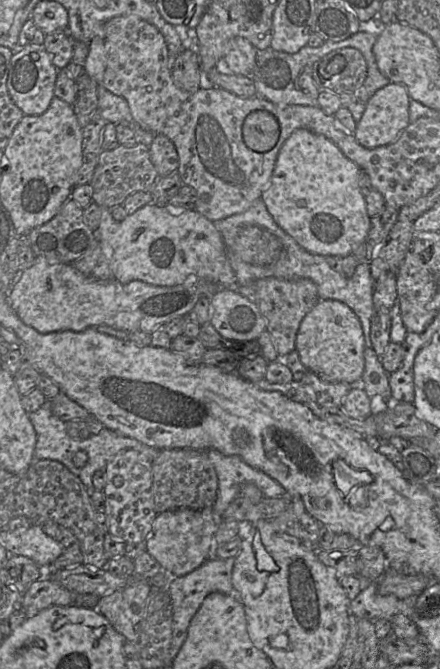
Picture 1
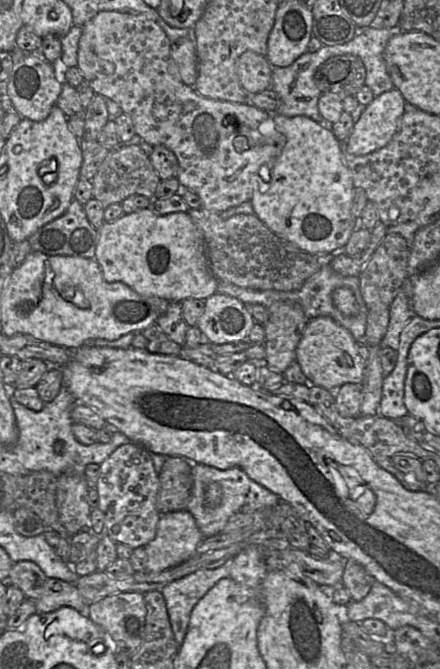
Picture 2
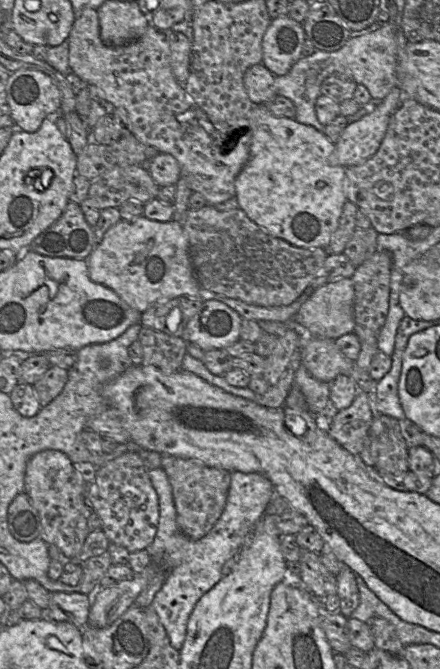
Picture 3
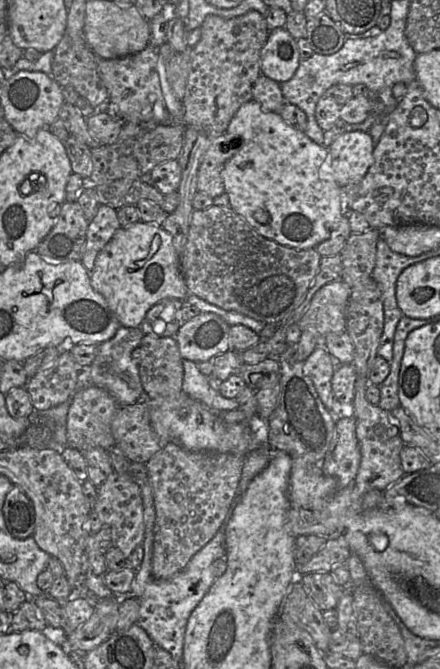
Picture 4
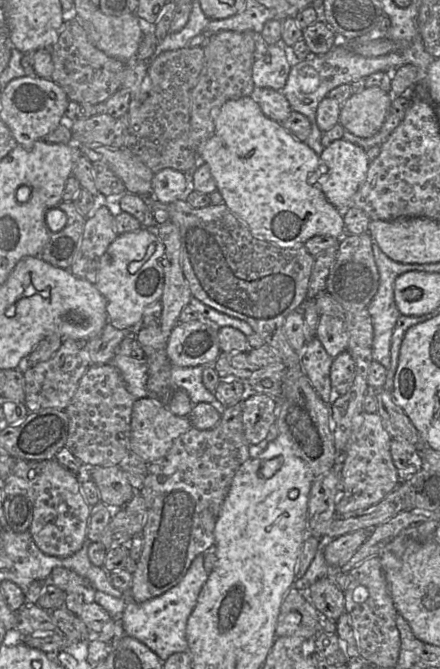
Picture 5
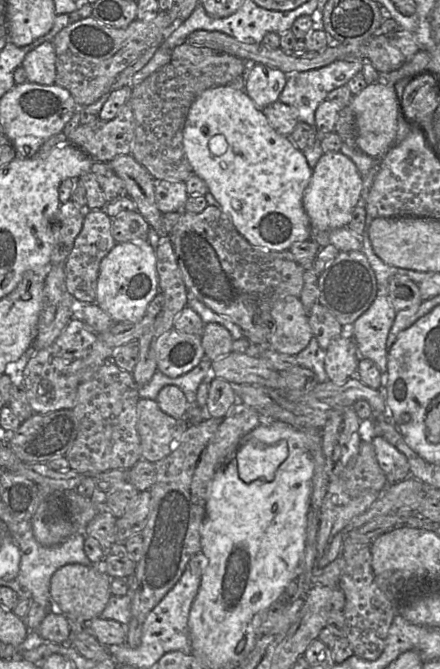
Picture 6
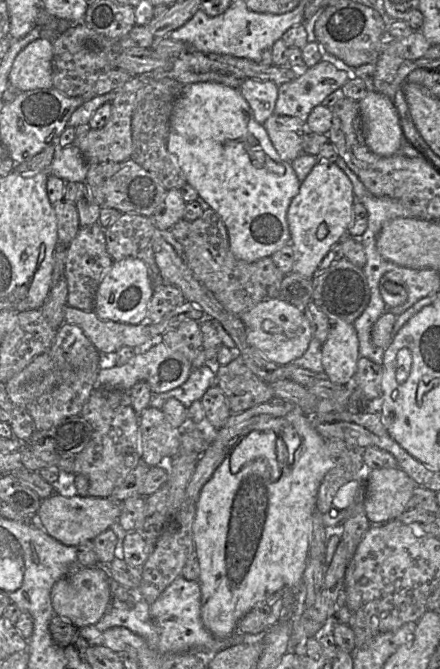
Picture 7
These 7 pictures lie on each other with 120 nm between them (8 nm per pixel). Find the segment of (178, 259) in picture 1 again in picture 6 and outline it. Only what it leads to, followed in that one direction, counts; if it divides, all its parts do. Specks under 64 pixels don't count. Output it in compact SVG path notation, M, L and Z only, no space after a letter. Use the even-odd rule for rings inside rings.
M135 239L131 242L116 243L111 251L102 259L96 287L96 303L115 323L140 322L146 315L149 303L158 292L156 253L148 240Z

